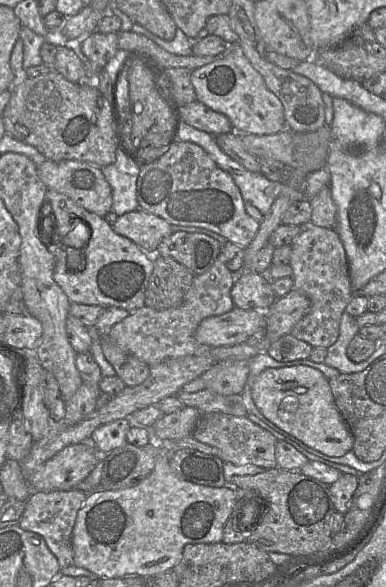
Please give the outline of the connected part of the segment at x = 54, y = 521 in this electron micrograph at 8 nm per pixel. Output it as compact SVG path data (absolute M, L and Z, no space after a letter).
M74 488L67 491L33 491L26 501L26 509L18 524L22 529L41 535L50 551L58 560L60 568L74 564L72 532L78 510L83 505L88 493Z

